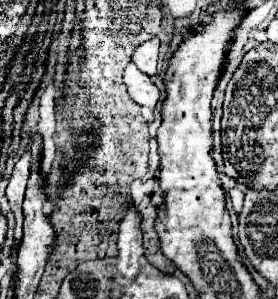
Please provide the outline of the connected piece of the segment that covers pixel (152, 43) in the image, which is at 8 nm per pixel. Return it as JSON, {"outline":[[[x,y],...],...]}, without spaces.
{"outline":[[[151,38],[149,42],[141,44],[135,54],[133,54],[133,62],[135,66],[147,76],[157,76],[159,70],[157,70],[157,58],[159,58],[159,40],[157,38]]]}

